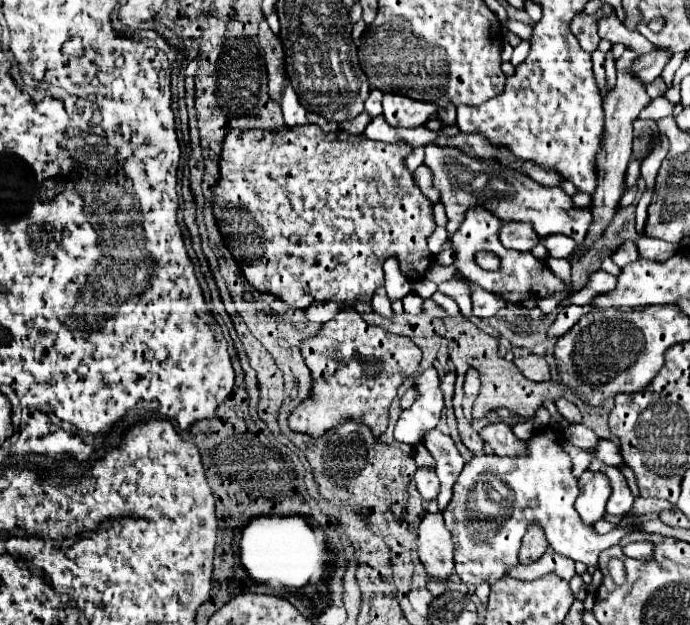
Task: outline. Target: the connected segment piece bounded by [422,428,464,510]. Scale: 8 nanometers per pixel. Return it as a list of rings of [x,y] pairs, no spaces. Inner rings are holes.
[[[436,428],[430,430],[430,434],[426,432],[422,442],[436,460],[436,474],[440,480],[440,494],[436,500],[440,510],[446,510],[448,502],[452,500],[452,486],[464,468],[464,458],[460,456],[454,440]]]

